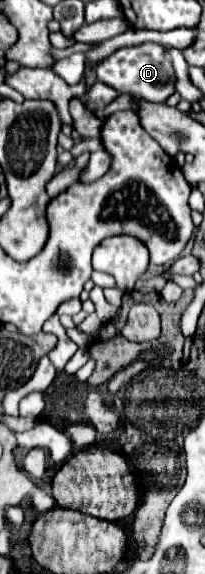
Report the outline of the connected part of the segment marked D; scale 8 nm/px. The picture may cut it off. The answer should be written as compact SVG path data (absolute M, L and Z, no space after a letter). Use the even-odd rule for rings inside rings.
M141 43L141 45L117 49L113 55L109 55L105 61L99 63L97 79L113 87L117 93L131 93L143 99L151 99L151 103L163 103L167 97L171 97L177 91L173 63L165 47L159 43Z

